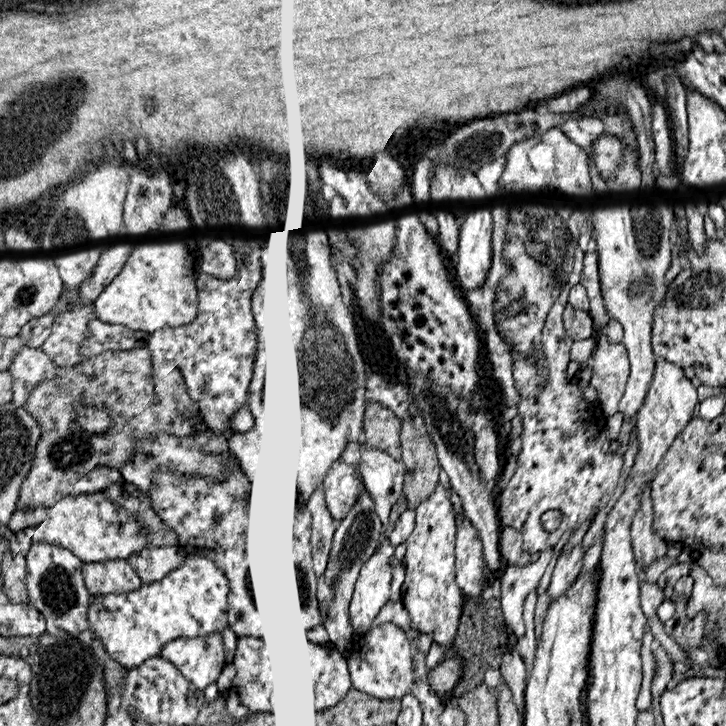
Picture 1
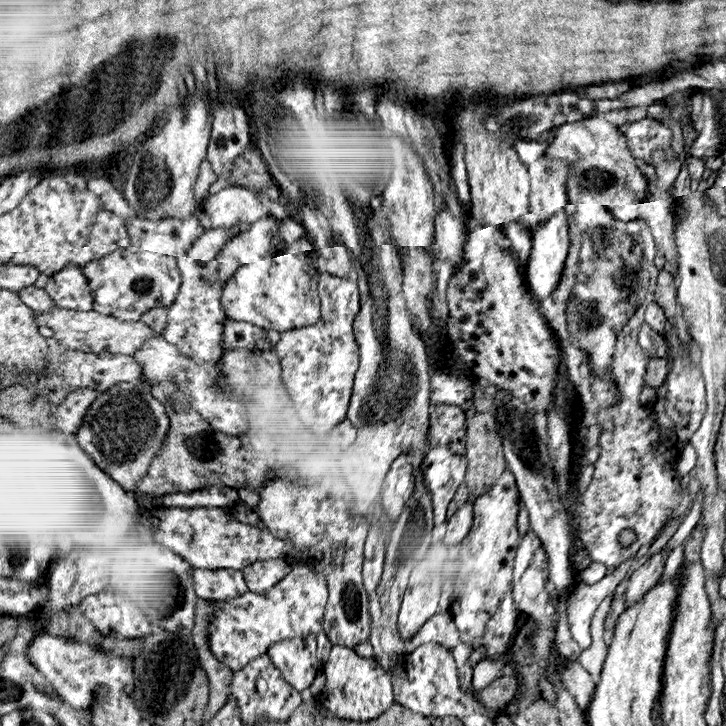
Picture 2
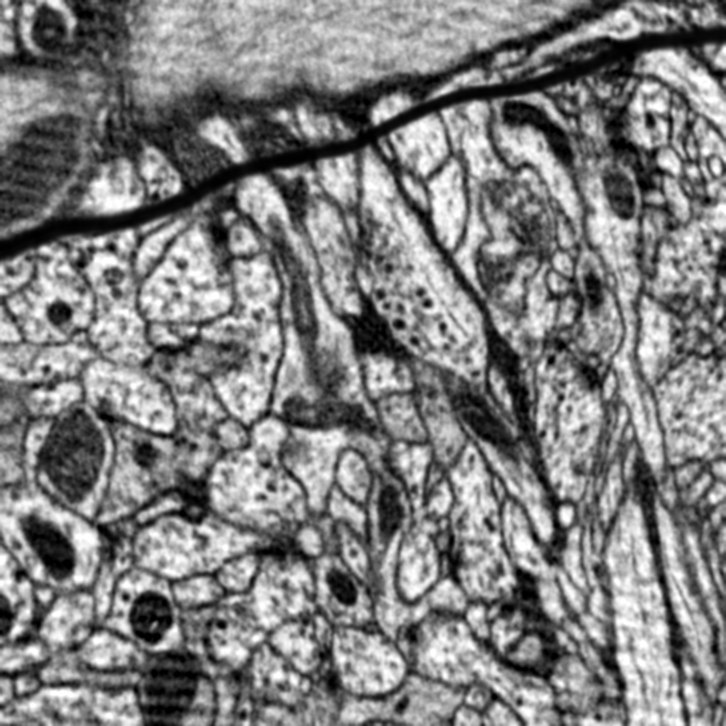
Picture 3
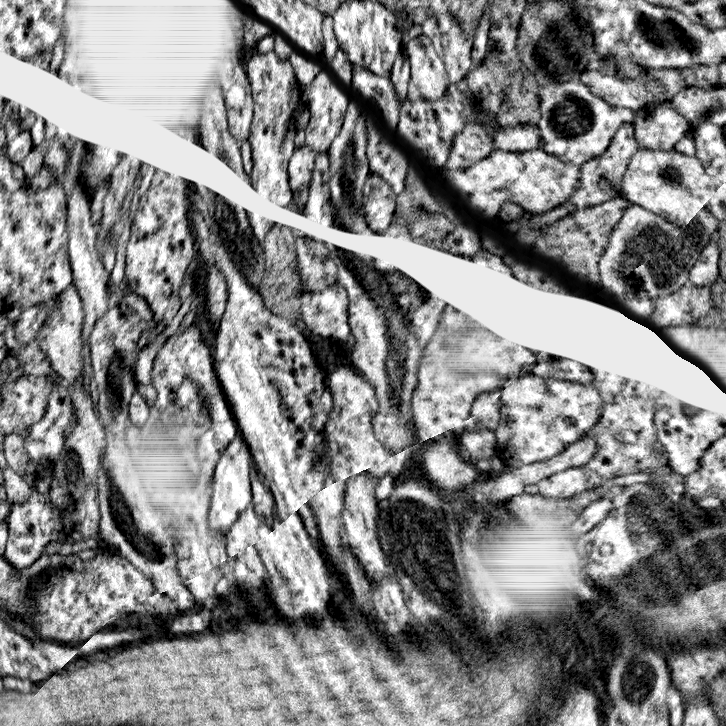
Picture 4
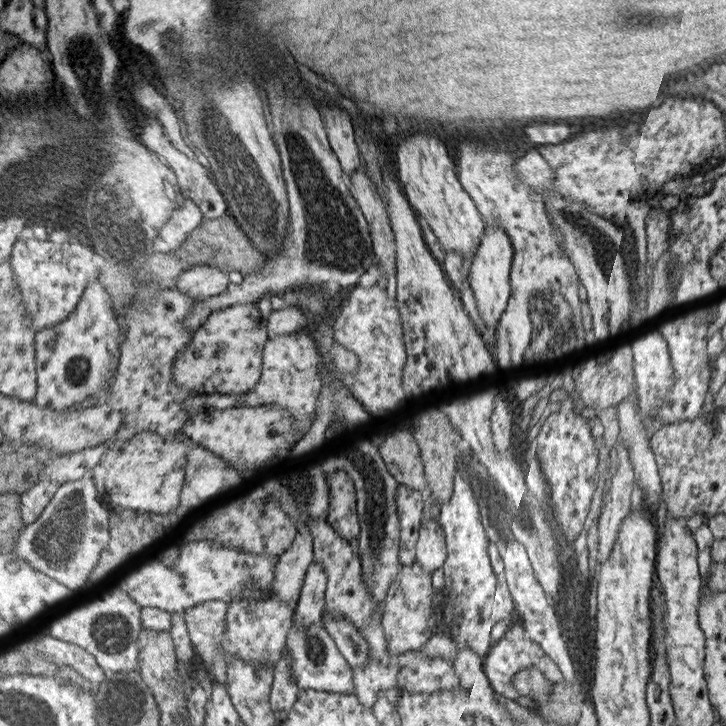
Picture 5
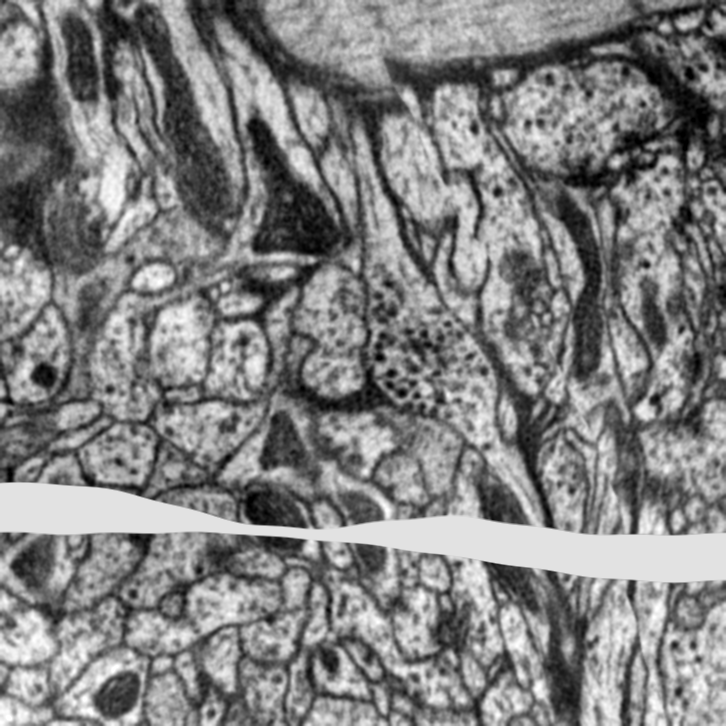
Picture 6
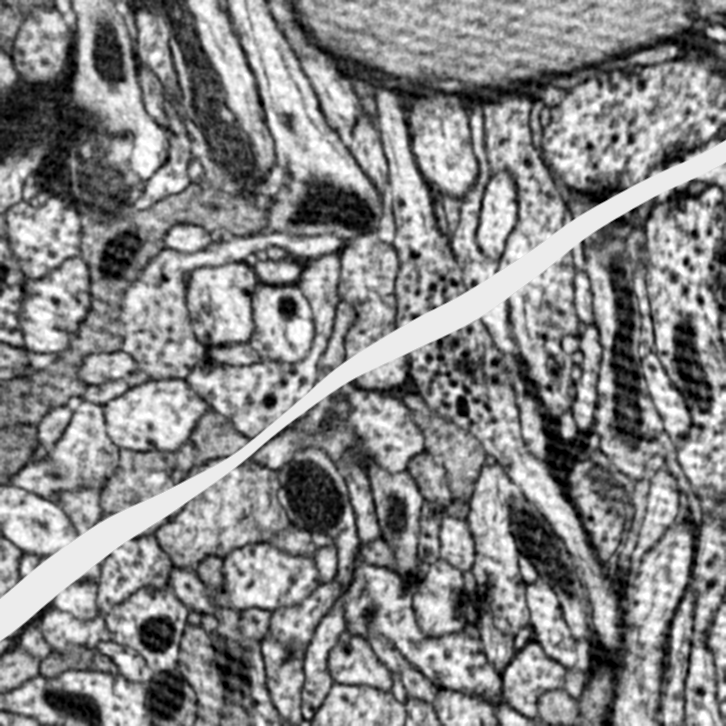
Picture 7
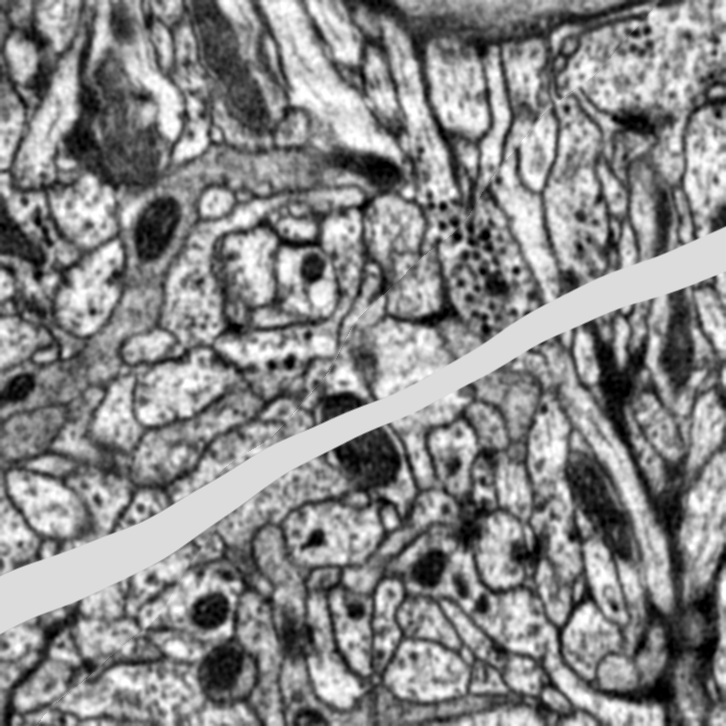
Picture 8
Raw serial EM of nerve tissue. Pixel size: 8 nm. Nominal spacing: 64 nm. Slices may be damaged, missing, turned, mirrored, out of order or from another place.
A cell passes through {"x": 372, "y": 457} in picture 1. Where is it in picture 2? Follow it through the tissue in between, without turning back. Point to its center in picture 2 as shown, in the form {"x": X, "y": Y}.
{"x": 443, "y": 473}

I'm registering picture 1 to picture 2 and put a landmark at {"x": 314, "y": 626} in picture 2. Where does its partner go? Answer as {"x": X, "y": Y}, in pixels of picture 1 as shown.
{"x": 224, "y": 619}

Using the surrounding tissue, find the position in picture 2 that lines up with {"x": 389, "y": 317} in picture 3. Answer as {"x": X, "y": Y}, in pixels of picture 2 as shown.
{"x": 465, "y": 341}

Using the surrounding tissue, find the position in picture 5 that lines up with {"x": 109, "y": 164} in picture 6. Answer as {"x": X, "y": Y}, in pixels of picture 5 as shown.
{"x": 146, "y": 172}

